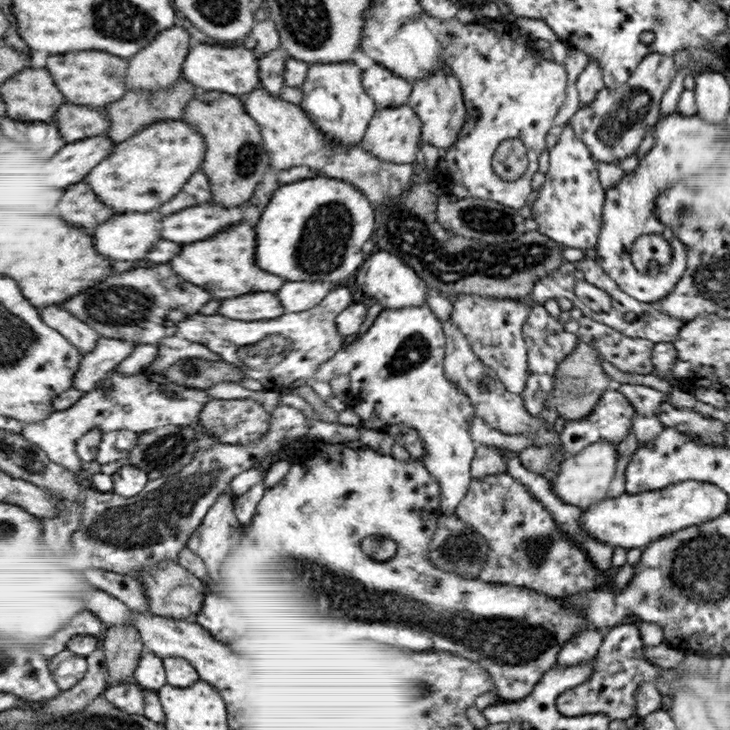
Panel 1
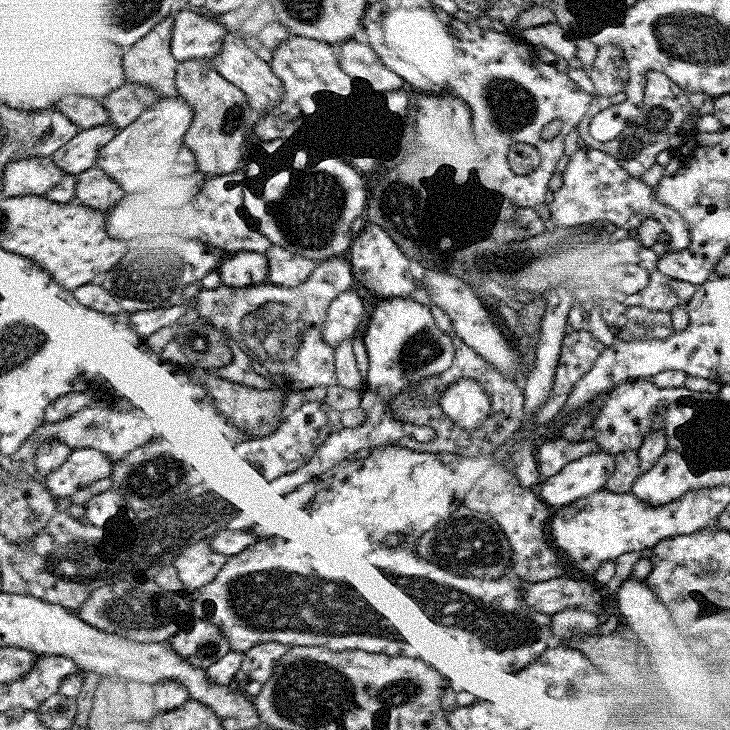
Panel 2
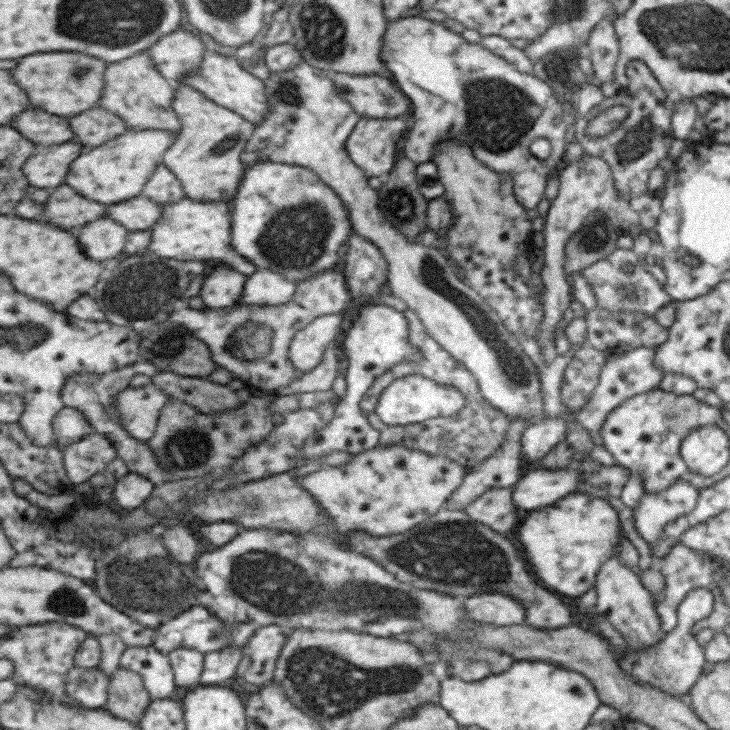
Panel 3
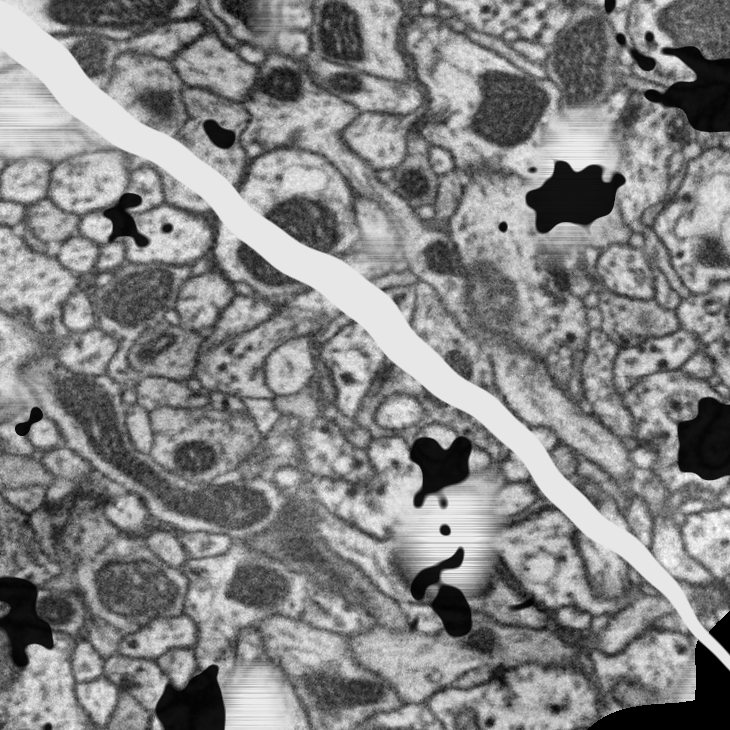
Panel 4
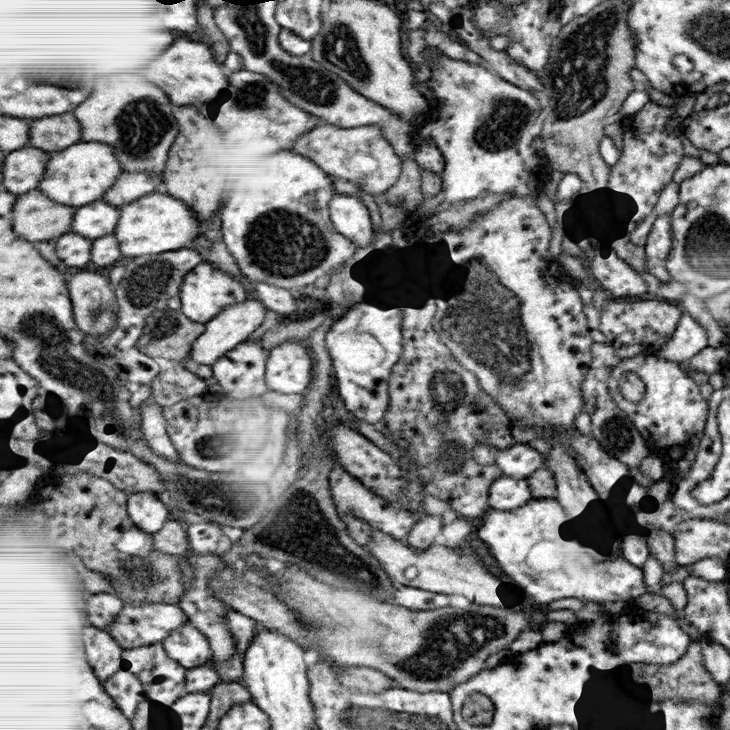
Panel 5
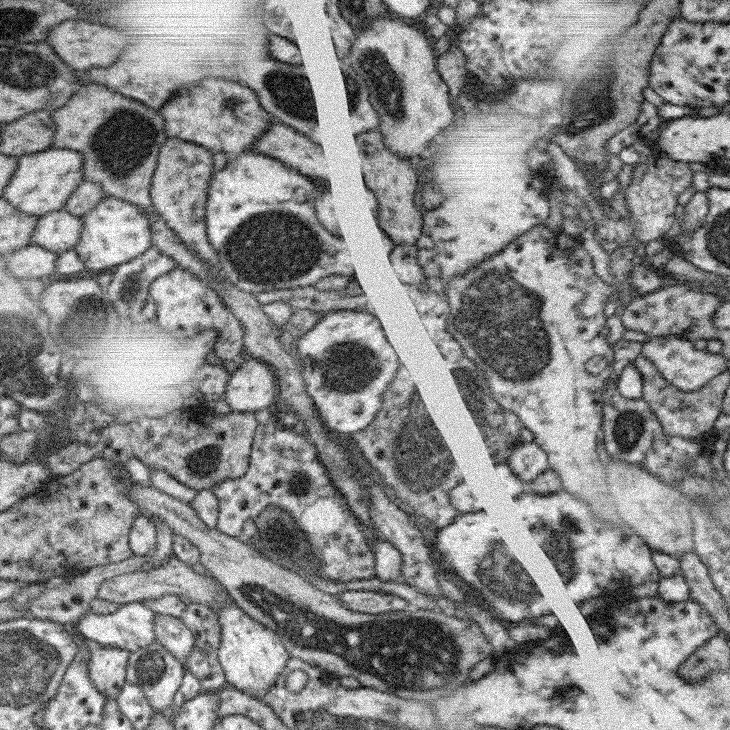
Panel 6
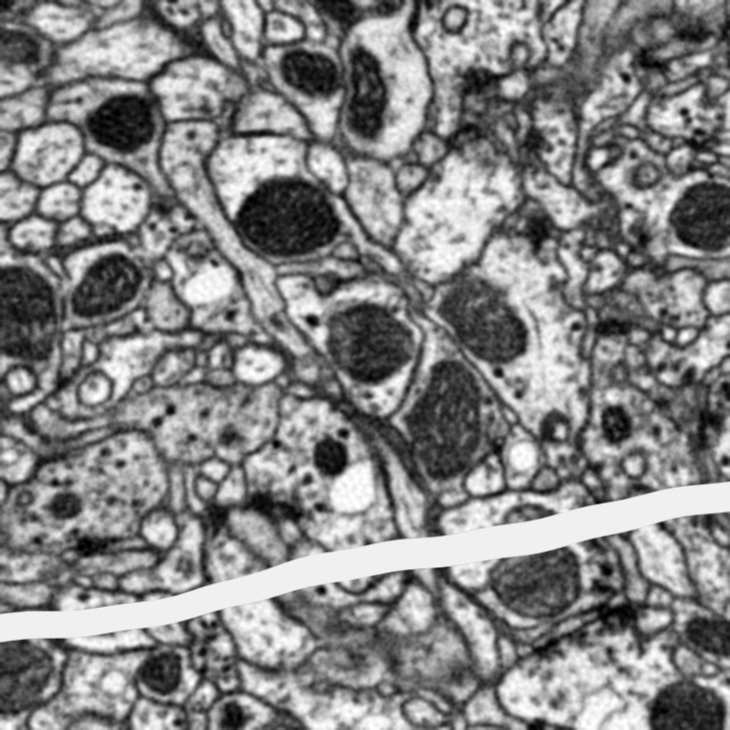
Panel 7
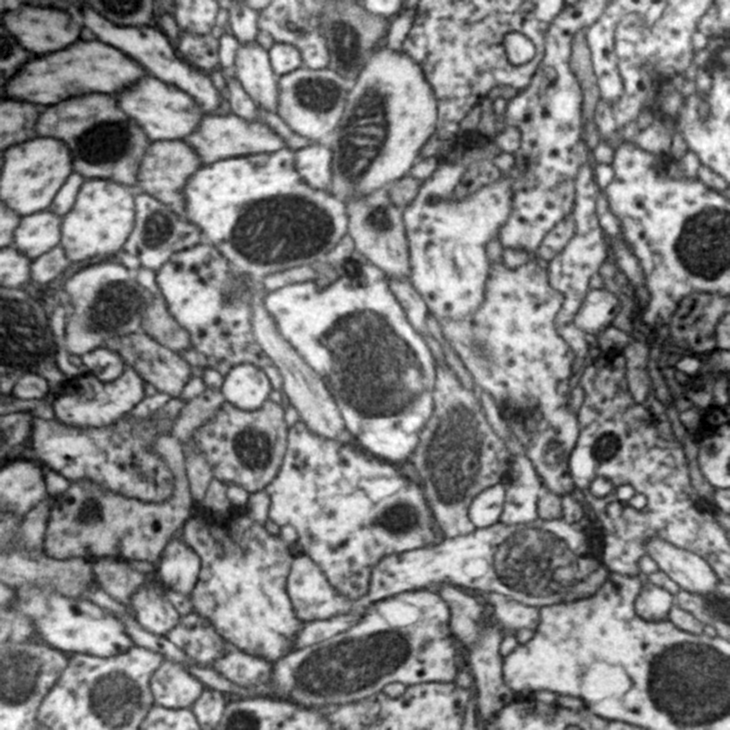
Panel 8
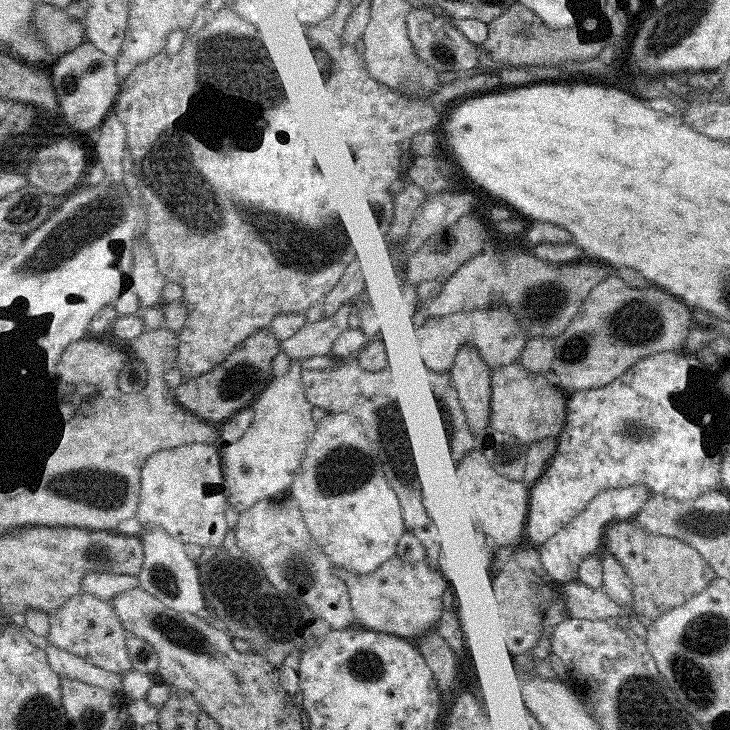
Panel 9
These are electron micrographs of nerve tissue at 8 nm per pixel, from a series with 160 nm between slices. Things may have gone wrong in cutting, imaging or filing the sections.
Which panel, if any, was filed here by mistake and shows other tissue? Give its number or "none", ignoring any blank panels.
9

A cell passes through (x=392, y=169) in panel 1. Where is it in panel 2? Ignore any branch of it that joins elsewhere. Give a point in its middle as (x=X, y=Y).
(x=241, y=66)

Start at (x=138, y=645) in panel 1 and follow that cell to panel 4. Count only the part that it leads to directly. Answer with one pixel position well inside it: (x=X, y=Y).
(x=132, y=725)

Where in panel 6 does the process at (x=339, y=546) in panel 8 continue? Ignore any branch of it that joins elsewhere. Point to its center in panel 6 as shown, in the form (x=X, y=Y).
(x=282, y=471)

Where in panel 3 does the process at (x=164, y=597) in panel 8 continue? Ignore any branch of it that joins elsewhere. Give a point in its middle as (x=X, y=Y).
(x=189, y=664)

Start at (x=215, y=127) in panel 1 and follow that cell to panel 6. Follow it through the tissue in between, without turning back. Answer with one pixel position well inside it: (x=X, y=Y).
(x=185, y=170)

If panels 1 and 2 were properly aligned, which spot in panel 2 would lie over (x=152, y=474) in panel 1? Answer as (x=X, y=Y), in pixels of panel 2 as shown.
(x=132, y=503)

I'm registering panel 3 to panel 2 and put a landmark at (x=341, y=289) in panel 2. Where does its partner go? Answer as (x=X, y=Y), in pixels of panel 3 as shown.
(x=327, y=304)

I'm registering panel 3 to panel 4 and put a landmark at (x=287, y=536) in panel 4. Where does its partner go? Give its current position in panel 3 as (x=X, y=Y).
(x=292, y=530)

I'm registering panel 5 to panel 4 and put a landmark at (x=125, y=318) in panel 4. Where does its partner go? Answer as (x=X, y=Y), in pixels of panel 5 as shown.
(x=133, y=309)

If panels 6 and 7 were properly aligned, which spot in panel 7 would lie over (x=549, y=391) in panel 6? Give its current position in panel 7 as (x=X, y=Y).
(x=534, y=382)

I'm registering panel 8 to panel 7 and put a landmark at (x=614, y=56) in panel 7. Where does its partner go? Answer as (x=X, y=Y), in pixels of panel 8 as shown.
(x=609, y=59)

